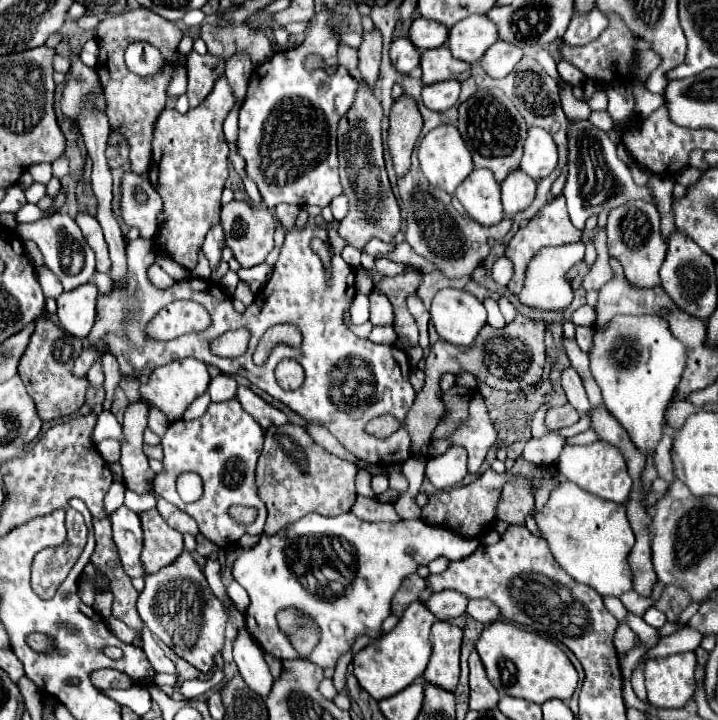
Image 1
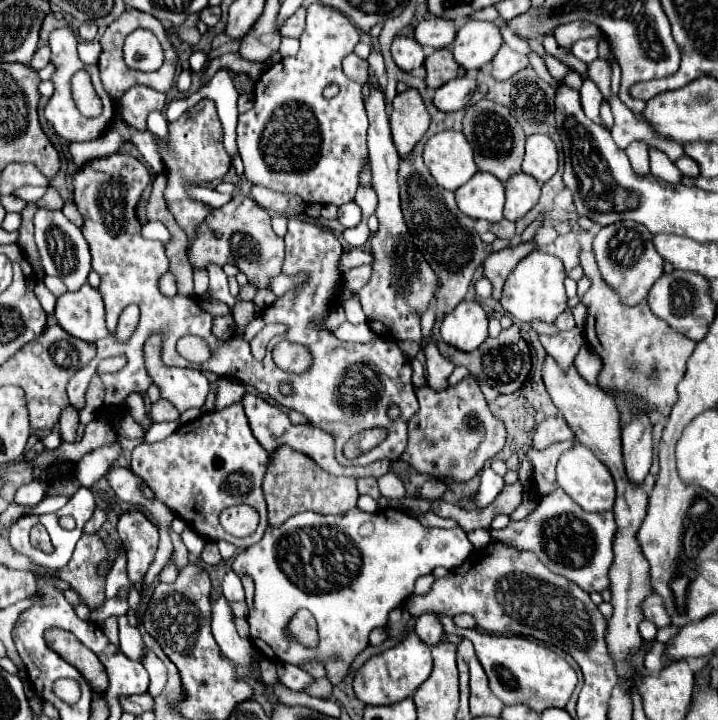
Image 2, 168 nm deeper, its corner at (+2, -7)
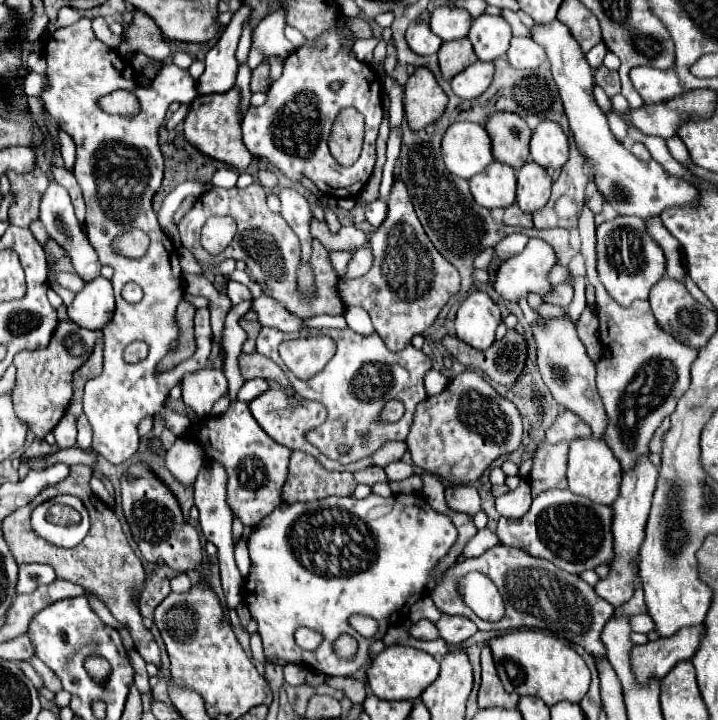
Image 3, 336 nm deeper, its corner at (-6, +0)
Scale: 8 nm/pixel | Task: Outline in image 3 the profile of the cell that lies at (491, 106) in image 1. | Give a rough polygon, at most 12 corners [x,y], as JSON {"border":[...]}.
{"border":[[497,112],[485,128],[495,160],[519,170],[531,130],[517,114]]}

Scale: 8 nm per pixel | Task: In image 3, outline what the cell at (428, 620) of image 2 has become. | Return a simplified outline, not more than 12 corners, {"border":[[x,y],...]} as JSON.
{"border":[[419,620],[409,628],[411,638],[435,640],[435,624]]}

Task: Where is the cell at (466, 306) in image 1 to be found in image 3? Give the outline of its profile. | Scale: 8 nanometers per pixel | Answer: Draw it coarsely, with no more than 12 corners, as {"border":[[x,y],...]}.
{"border":[[481,290],[455,318],[457,338],[475,350],[495,342],[499,306]]}

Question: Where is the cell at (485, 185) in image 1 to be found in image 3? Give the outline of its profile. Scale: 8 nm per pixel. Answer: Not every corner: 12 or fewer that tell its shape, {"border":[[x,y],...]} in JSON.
{"border":[[493,162],[469,180],[483,208],[515,202],[515,172]]}

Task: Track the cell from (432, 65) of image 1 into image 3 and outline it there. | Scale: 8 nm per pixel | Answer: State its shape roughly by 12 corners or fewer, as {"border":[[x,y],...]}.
{"border":[[469,38],[443,42],[439,66],[451,80],[477,56]]}

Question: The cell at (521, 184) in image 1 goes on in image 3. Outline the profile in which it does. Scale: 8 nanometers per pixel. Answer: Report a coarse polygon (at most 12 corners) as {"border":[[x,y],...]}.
{"border":[[535,162],[517,172],[517,204],[535,212],[551,196],[551,176]]}

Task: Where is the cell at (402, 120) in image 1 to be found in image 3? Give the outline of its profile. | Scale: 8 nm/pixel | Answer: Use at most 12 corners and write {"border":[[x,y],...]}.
{"border":[[425,66],[405,84],[413,130],[433,124],[447,94]]}

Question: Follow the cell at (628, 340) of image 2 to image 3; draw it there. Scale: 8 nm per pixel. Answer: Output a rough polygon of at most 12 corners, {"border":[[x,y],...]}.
{"border":[[595,222],[581,254],[595,288],[603,442],[623,472],[689,388],[697,350],[647,300],[621,308],[597,278]]}

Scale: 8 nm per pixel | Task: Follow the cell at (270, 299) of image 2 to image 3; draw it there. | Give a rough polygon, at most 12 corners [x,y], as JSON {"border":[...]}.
{"border":[[401,180],[369,238],[371,270],[341,280],[399,352],[459,292]]}

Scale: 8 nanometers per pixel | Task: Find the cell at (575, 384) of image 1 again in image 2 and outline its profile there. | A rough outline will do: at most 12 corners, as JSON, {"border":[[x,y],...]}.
{"border":[[583,329],[539,335],[545,351],[563,371],[573,367],[585,343]]}

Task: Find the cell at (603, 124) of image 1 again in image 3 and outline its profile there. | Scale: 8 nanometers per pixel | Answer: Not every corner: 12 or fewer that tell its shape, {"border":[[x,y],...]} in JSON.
{"border":[[599,66],[595,82],[611,98],[621,92],[619,74]]}

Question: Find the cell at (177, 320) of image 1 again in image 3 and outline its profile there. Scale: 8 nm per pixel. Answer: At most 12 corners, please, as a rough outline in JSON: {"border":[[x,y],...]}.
{"border":[[203,368],[183,382],[182,400],[209,416],[227,394],[221,370]]}

